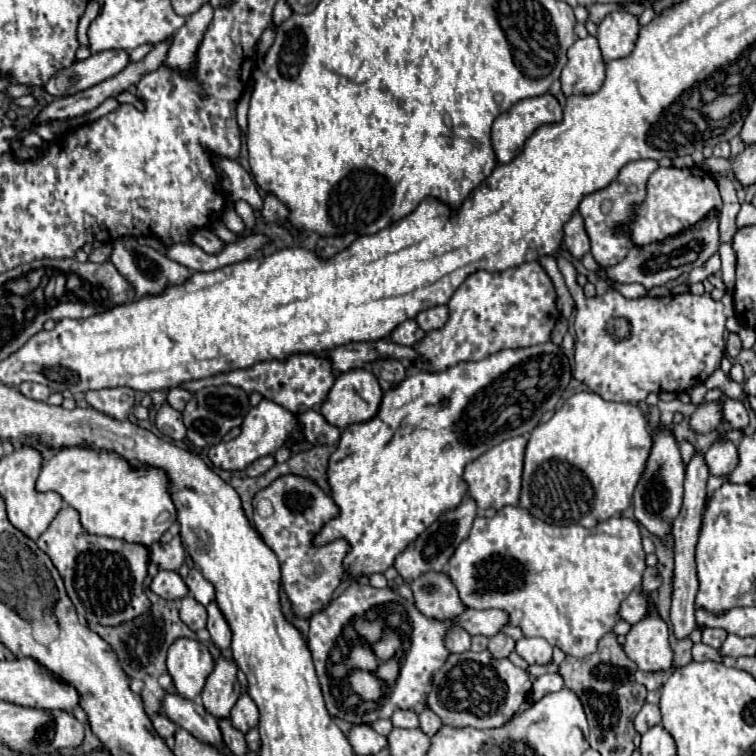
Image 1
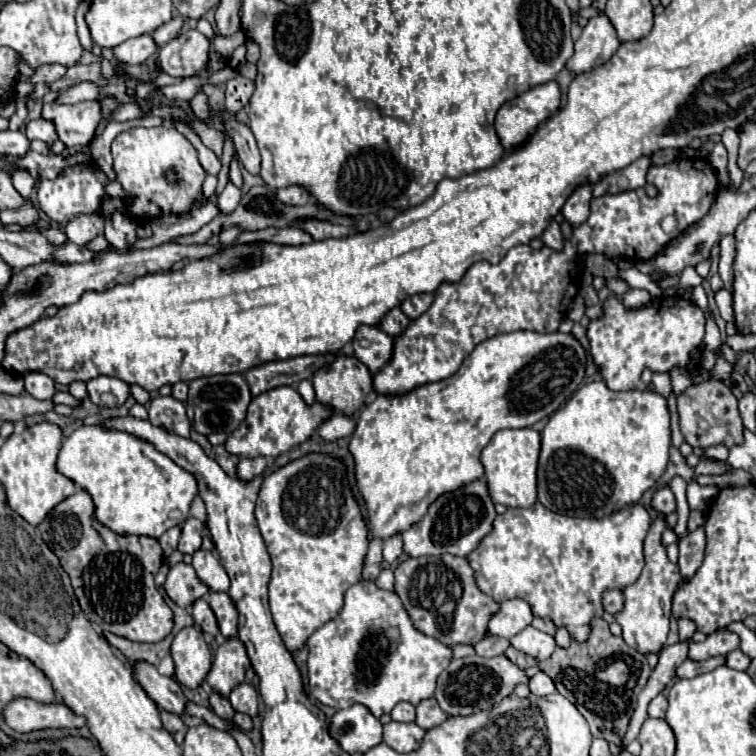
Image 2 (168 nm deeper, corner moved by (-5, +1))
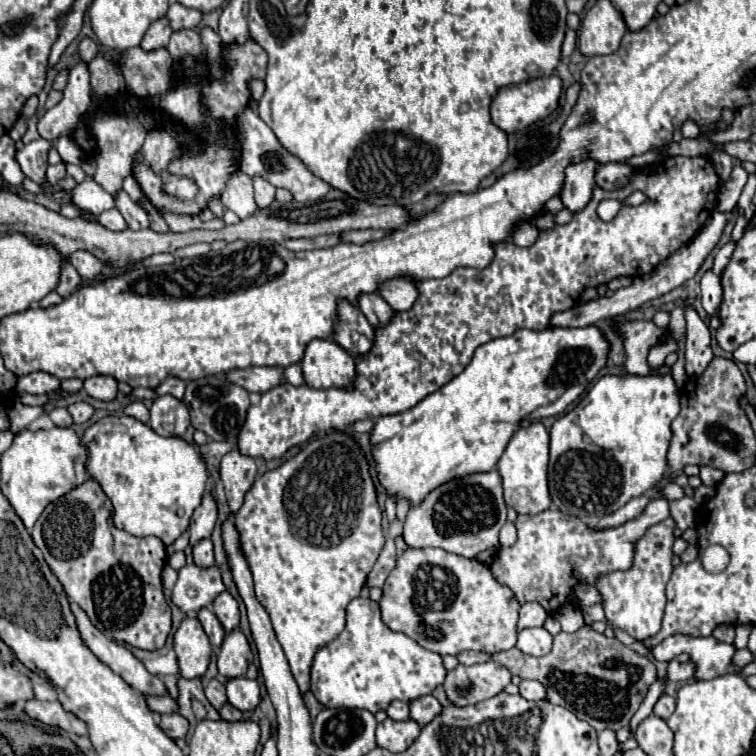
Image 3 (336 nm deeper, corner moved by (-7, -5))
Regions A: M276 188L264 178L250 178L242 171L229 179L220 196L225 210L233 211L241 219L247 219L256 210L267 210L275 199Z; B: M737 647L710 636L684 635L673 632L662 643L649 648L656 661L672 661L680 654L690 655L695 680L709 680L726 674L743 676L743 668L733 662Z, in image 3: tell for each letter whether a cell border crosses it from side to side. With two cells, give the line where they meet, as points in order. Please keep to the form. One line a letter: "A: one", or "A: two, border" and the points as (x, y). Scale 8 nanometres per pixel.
A: two, border (253, 178), (254, 202), (257, 209)
B: one

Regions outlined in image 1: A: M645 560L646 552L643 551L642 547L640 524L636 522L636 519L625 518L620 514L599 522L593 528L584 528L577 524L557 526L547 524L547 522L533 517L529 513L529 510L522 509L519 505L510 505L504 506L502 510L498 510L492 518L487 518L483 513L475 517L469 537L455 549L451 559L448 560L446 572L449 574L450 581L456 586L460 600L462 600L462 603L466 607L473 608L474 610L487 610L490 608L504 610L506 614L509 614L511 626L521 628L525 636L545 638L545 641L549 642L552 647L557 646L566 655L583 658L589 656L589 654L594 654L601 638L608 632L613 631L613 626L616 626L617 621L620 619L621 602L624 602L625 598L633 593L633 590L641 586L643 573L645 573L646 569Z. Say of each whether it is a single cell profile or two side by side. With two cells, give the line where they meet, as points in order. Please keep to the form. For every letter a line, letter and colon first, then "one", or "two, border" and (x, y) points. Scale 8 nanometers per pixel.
A: one

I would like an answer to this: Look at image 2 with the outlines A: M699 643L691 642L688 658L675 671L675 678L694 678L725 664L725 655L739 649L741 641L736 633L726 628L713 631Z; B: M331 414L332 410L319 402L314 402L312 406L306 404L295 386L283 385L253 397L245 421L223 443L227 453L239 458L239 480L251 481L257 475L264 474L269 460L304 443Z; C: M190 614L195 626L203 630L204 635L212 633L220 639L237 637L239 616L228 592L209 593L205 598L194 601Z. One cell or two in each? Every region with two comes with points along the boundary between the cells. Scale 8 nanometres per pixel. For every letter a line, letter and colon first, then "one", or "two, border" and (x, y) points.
A: two, border (724, 656), (712, 656), (702, 660), (688, 658)
B: two, border (239, 458), (264, 456), (268, 460)
C: two, border (205, 598), (216, 619), (220, 636)

